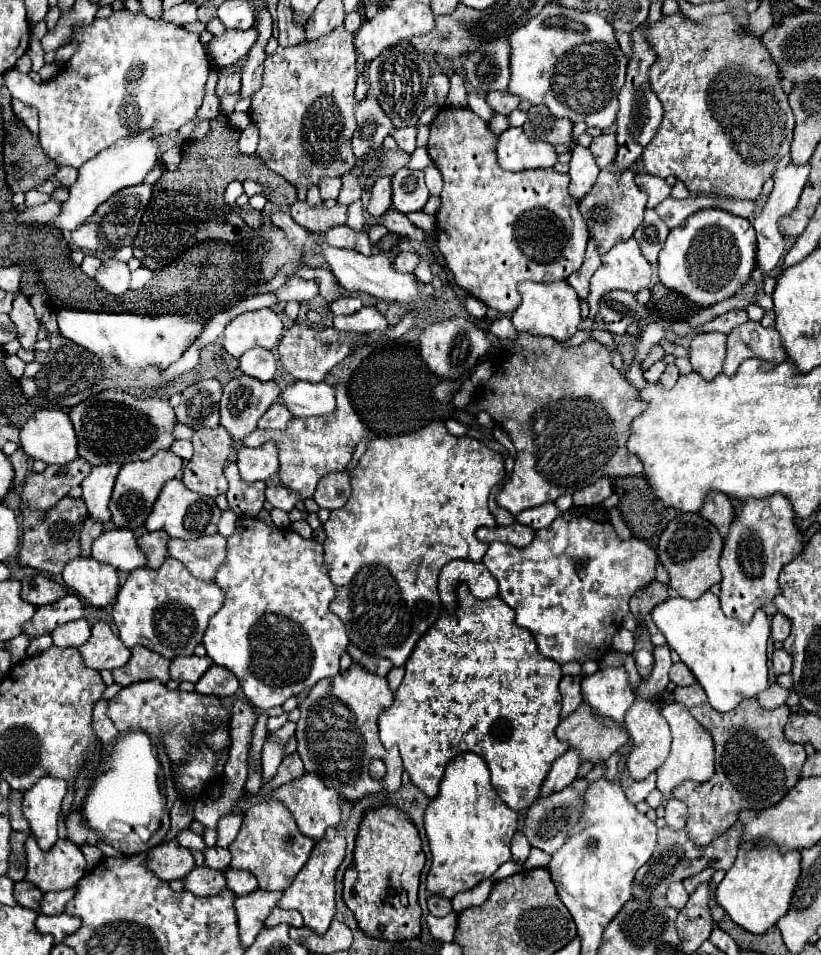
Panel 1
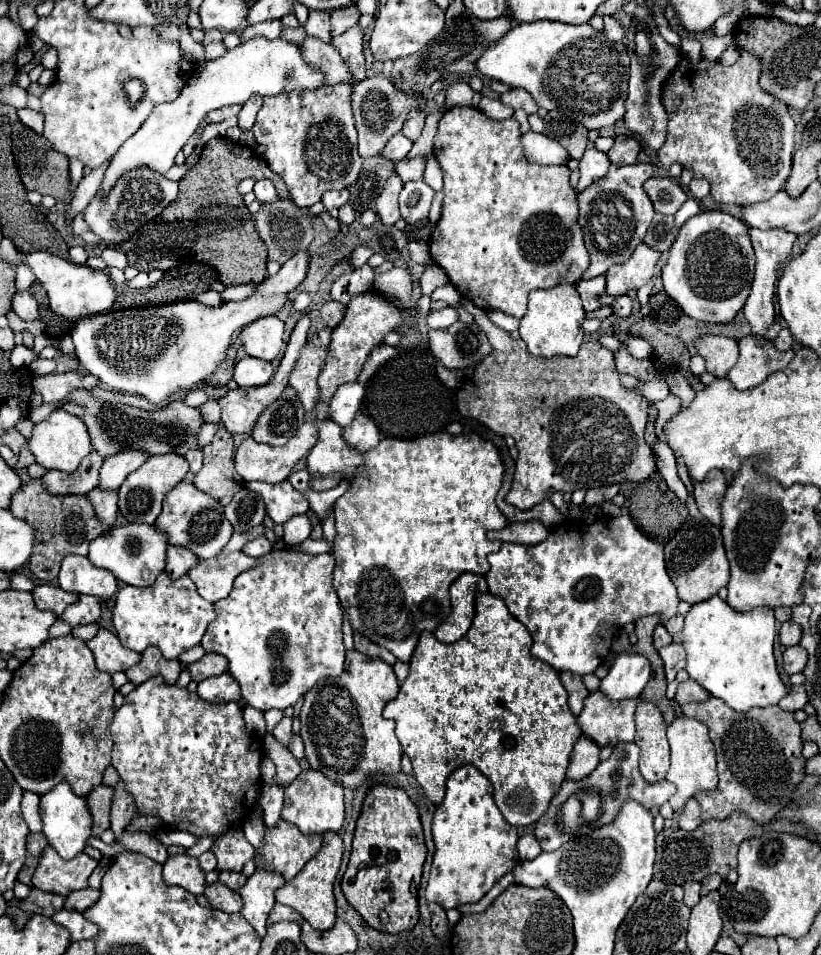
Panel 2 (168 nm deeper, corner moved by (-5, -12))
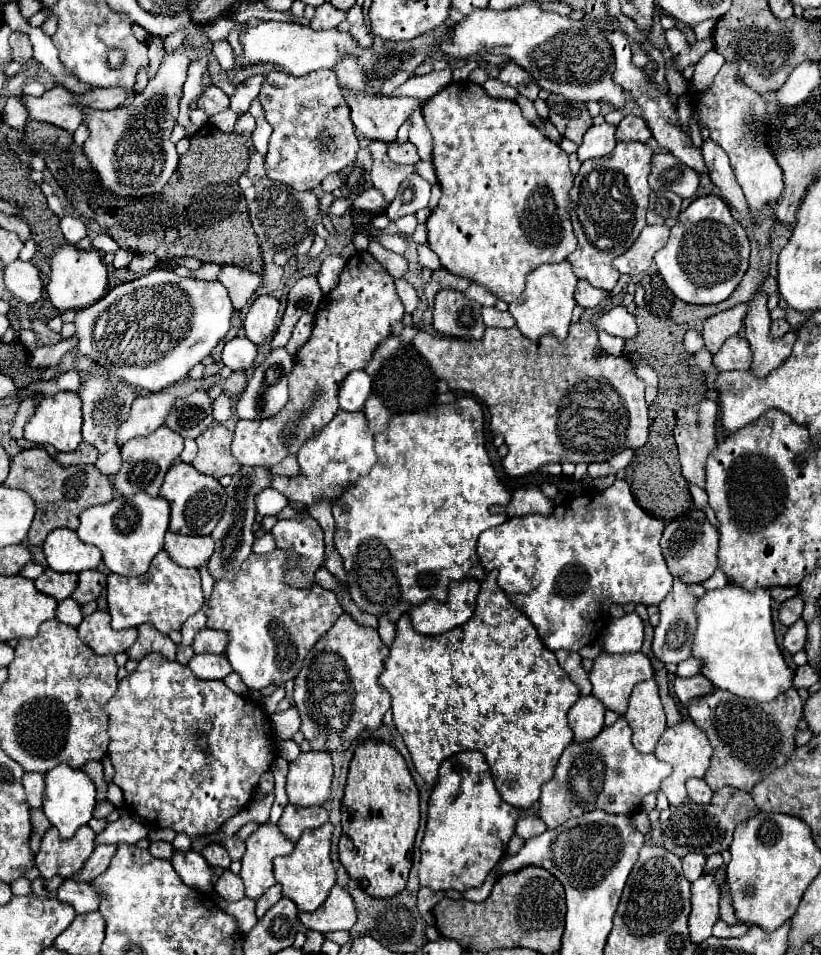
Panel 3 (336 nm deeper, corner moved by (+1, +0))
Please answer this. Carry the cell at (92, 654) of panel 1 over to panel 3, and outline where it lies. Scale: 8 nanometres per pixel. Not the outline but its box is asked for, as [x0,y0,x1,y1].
[77,610,137,654]

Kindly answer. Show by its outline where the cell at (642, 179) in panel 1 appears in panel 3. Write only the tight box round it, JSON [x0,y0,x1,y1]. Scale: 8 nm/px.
[651,152,699,198]

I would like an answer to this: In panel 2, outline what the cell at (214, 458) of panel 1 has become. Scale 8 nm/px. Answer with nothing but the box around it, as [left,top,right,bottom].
[193,426,243,500]

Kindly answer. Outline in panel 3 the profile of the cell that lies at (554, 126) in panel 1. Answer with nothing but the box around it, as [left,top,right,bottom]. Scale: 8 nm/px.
[547,94,593,144]

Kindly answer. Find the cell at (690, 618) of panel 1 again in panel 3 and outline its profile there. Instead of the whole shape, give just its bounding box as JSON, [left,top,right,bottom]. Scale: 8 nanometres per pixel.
[693,584,793,702]

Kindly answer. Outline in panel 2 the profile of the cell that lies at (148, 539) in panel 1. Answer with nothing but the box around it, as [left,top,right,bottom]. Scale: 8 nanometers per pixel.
[165,544,199,578]

